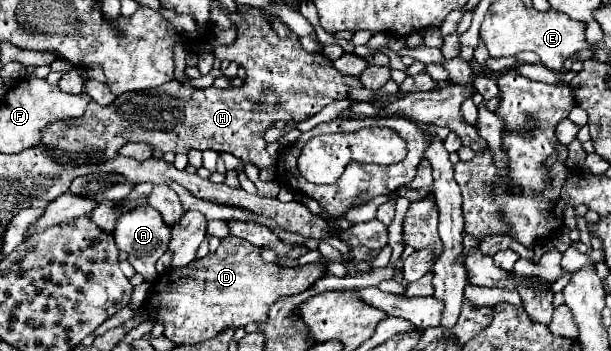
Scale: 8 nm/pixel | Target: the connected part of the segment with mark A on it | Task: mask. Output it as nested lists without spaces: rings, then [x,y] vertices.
[[[149,204],[137,206],[129,212],[123,212],[117,228],[115,228],[115,244],[119,250],[125,250],[129,254],[129,262],[131,266],[137,270],[137,274],[141,274],[145,280],[155,280],[157,272],[155,272],[155,262],[167,252],[167,246],[171,242],[171,230],[169,226],[163,222],[161,214],[151,208]]]

